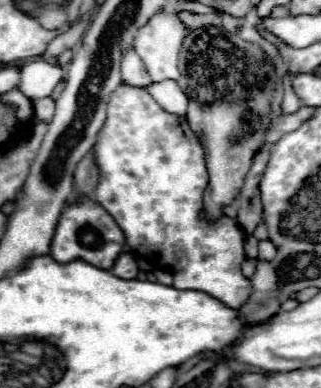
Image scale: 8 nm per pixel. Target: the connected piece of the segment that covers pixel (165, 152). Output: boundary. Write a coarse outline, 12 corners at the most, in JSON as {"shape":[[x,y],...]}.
{"shape":[[118,87],[94,191],[176,289],[250,297],[242,229],[208,221],[204,149]]}

